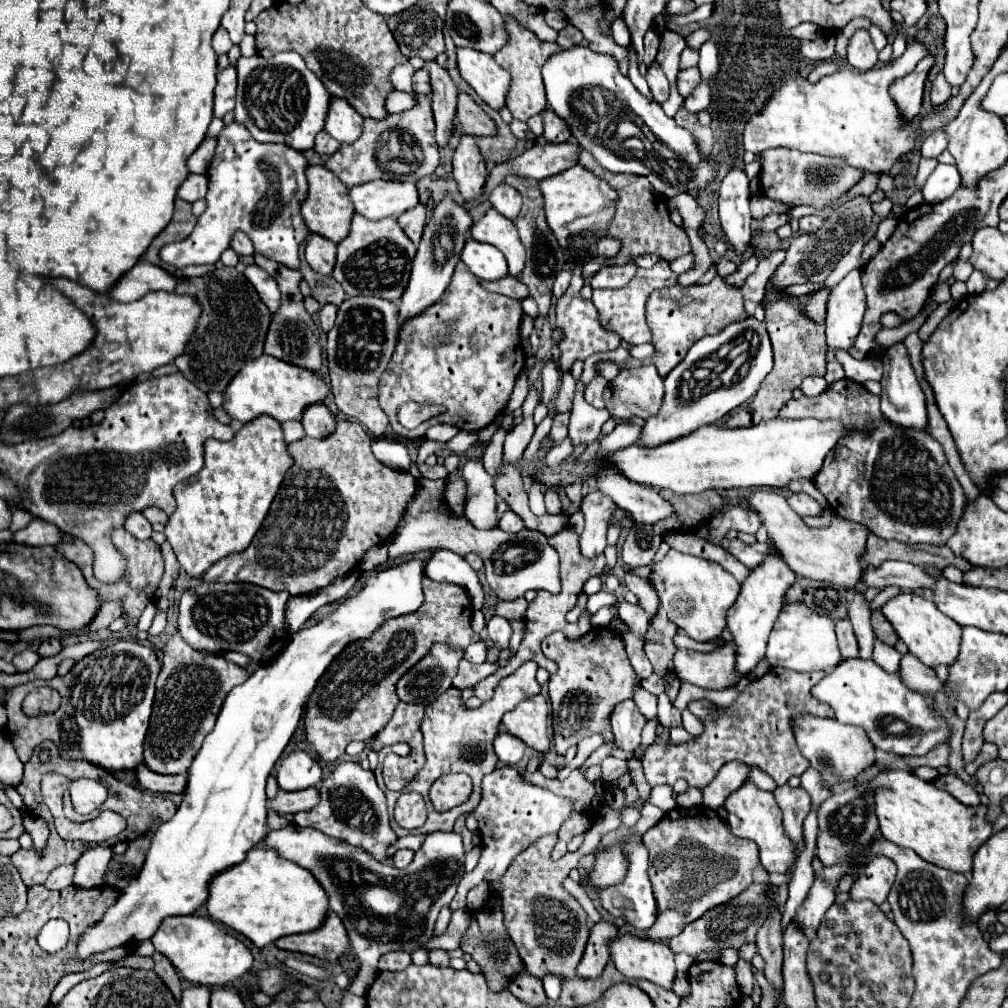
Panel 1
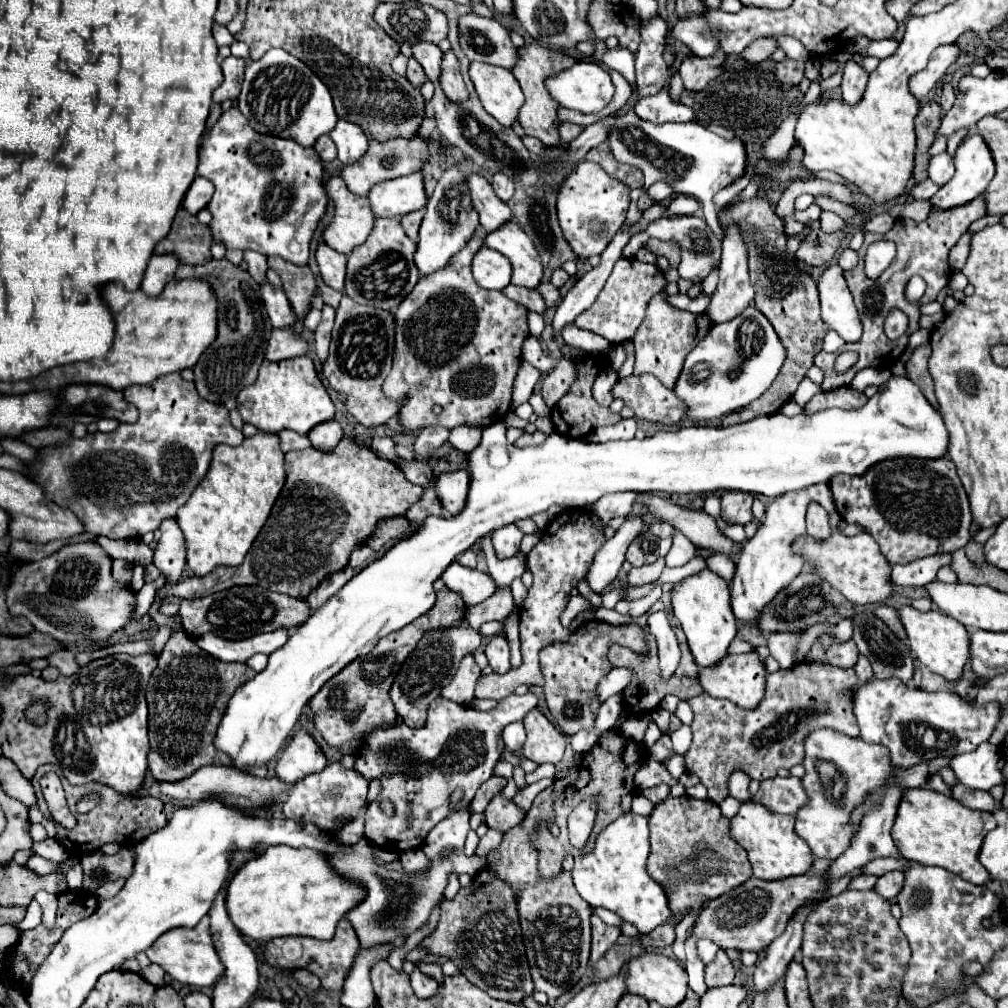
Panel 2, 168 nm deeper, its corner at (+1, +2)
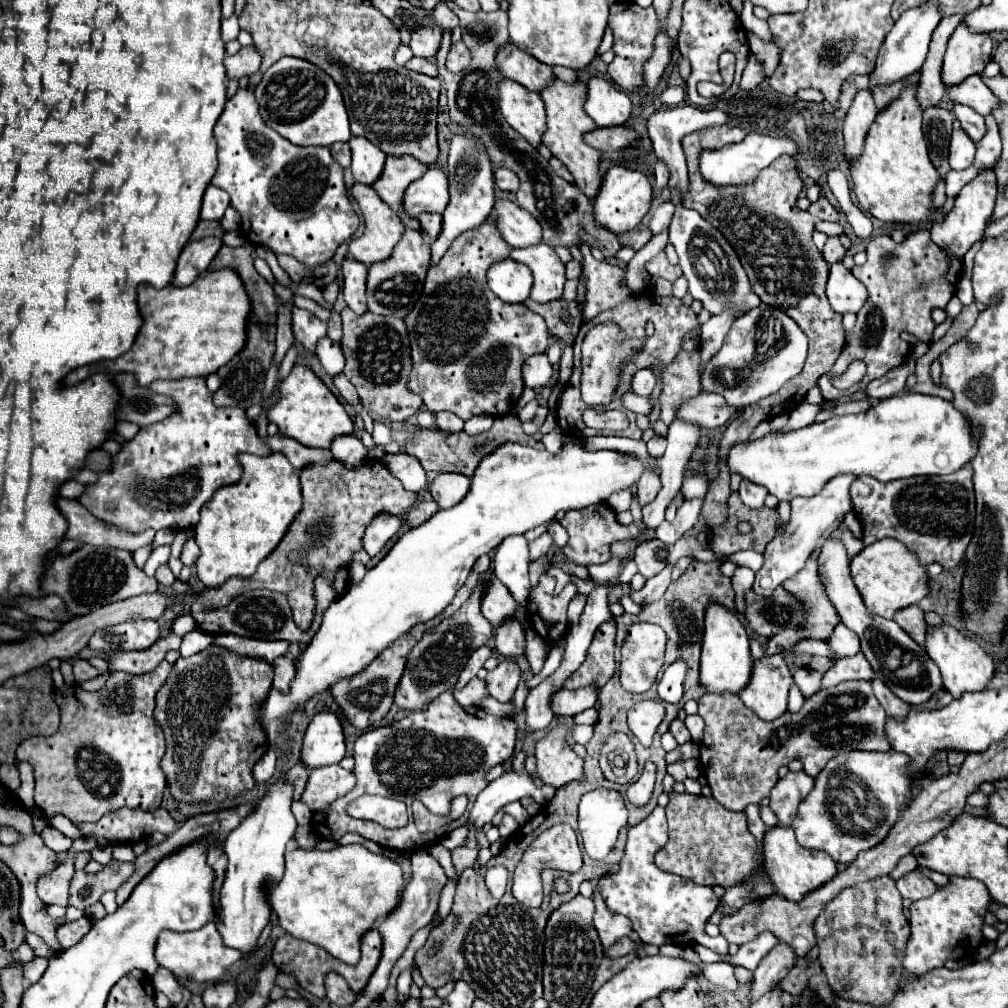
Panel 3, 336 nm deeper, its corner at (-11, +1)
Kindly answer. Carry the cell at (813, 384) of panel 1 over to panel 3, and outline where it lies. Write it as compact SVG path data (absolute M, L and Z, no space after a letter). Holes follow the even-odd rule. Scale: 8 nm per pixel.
M802 402L792 414L790 414L790 422L783 428L772 429L770 432L788 432L792 428L802 428L802 426L808 426L814 422L816 414L820 412L820 406L816 404L810 404L810 402Z

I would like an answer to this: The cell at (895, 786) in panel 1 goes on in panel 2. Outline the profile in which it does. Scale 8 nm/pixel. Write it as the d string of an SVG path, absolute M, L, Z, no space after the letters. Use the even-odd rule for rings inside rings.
M906 789L892 827L892 839L904 859L910 859L922 865L942 867L974 885L988 885L992 877L978 861L978 853L984 837L994 827L996 827L996 819L986 811L966 809L962 803L938 791Z

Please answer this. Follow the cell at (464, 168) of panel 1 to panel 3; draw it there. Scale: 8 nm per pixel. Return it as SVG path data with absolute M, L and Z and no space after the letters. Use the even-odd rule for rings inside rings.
M496 198L492 216L502 238L510 246L532 246L542 240L540 226L532 214L506 198Z

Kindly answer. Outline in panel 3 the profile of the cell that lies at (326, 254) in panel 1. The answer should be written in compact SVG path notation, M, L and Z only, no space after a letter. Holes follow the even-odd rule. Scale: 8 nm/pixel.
M344 258L342 262L342 294L346 304L362 314L366 312L366 266L358 260L352 258Z

